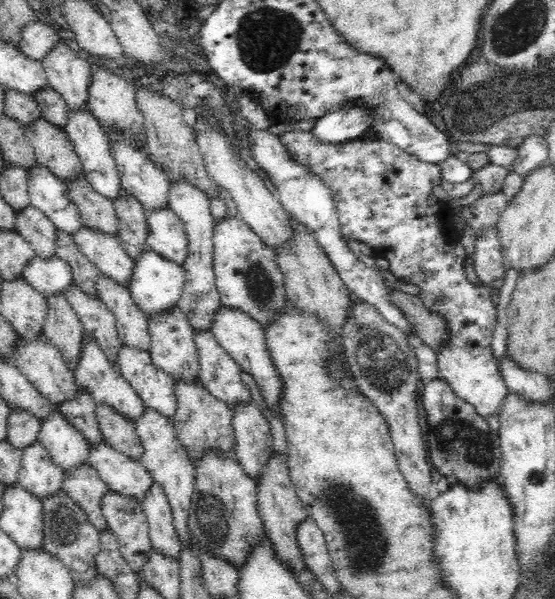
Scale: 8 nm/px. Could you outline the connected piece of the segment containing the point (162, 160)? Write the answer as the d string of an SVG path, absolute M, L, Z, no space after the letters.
M138 88L135 96L138 108L143 114L143 124L147 132L144 149L151 159L159 165L162 173L166 175L166 179L170 182L186 179L198 189L208 193L208 197L216 197L218 190L206 171L202 153L200 153L195 141L195 132L192 127L186 125L182 117L182 103L173 102L168 96L146 88Z

